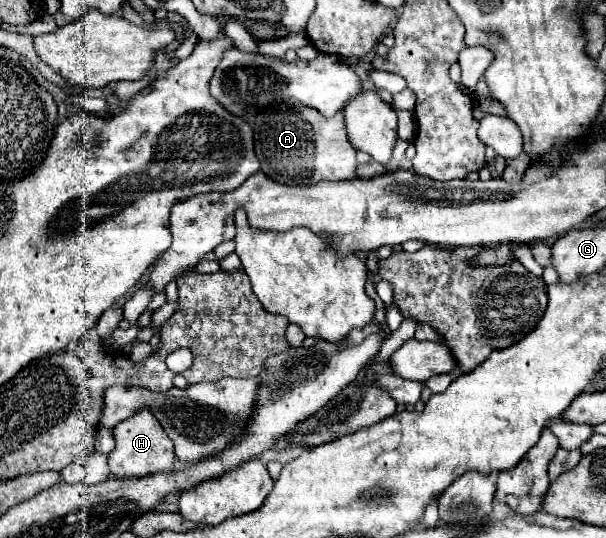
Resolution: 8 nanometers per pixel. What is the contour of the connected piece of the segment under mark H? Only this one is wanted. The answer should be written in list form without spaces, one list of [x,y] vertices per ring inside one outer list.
[[[148,409],[138,411],[134,417],[118,423],[112,431],[114,431],[114,441],[116,441],[114,451],[108,455],[108,465],[110,465],[112,477],[140,479],[140,477],[148,477],[154,473],[170,473],[174,469],[176,455],[174,455],[172,441],[164,433],[158,419]]]

